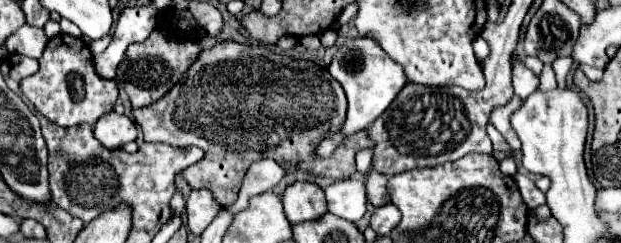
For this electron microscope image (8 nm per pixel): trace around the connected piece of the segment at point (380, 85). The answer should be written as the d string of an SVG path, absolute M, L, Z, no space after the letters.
M361 35L353 37L353 39L349 37L347 43L335 53L335 57L327 69L345 89L349 109L347 109L347 119L345 119L341 133L335 135L333 139L321 141L321 145L317 149L317 153L321 157L329 157L335 151L335 147L339 145L343 135L357 133L357 131L369 127L391 105L391 101L399 95L399 89L403 89L403 85L407 83L403 67L399 63L391 61L391 57L387 57L387 53L383 53L383 49L371 37L361 37Z

